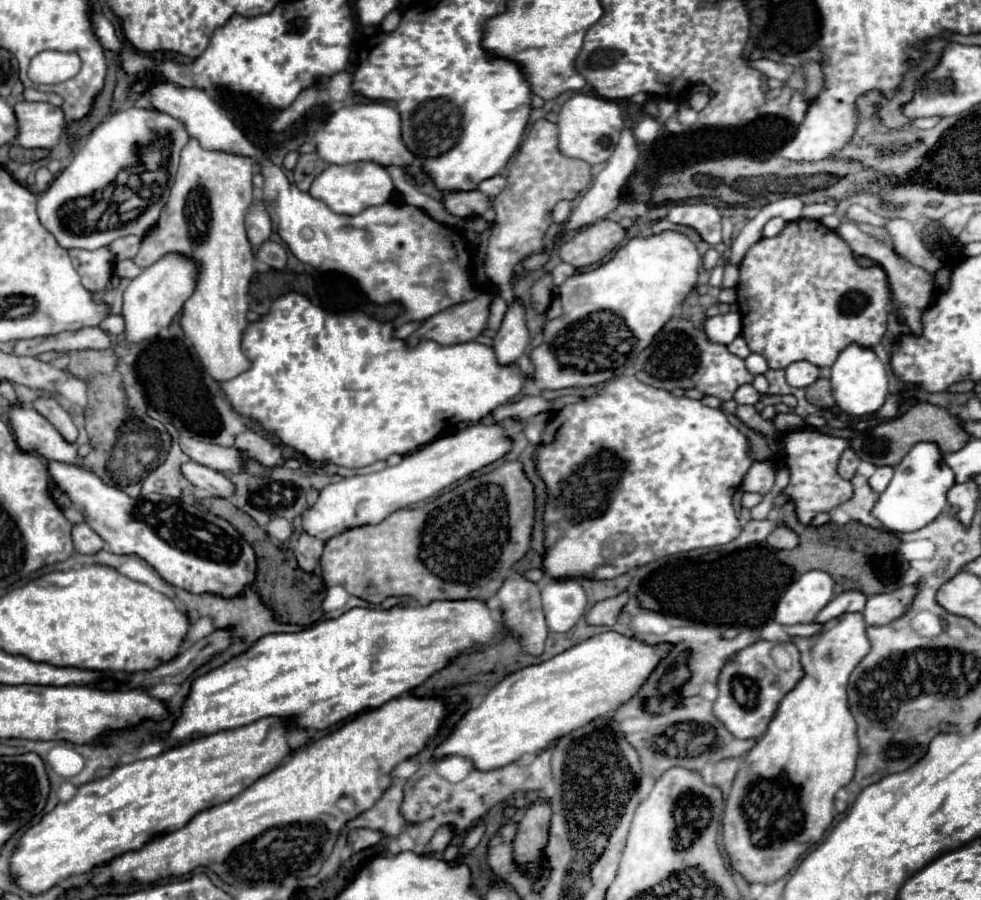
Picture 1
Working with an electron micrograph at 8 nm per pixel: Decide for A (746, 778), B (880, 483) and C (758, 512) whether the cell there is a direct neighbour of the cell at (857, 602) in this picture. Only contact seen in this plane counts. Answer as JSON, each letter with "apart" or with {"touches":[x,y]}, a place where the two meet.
{"A":{"touches":[843,613]},"B":"apart","C":"apart"}

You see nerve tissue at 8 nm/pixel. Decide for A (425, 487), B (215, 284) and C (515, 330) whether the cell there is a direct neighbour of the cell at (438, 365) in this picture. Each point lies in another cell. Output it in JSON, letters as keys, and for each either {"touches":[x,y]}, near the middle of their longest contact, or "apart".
{"A":{"touches":[422,445]},"B":{"touches":[245,355]},"C":{"touches":[499,361]}}

